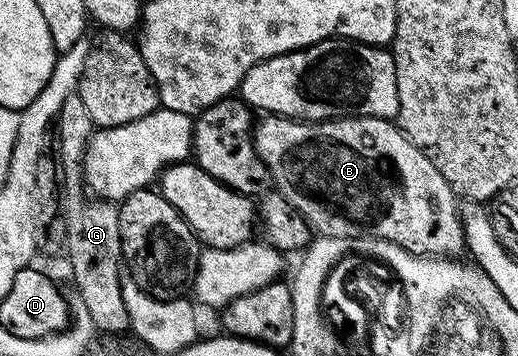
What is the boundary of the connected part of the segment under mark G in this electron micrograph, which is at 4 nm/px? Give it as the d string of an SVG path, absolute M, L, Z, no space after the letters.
M75 93L71 96L67 96L67 100L63 100L63 108L59 108L55 123L55 142L57 138L57 146L61 149L61 162L59 158L59 174L61 170L61 182L65 185L65 242L63 238L63 246L66 246L66 248L69 249L69 270L73 273L74 284L77 285L76 297L83 304L83 308L87 308L87 312L91 316L94 327L96 327L101 334L124 334L130 329L130 325L129 317L127 316L127 308L126 305L123 304L123 288L121 287L123 281L123 260L121 257L121 241L119 240L119 216L117 215L117 206L114 205L112 201L106 200L100 196L90 196L87 193L86 187L83 185L83 163L85 160L85 149L91 140L94 129L95 127L93 121L91 120L91 116L87 113L87 108L83 105L83 100L79 97L79 95Z

